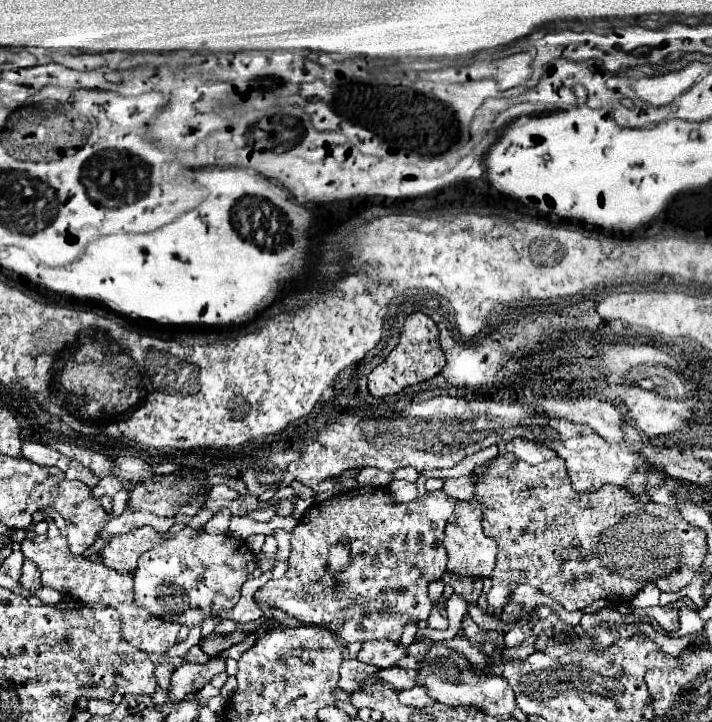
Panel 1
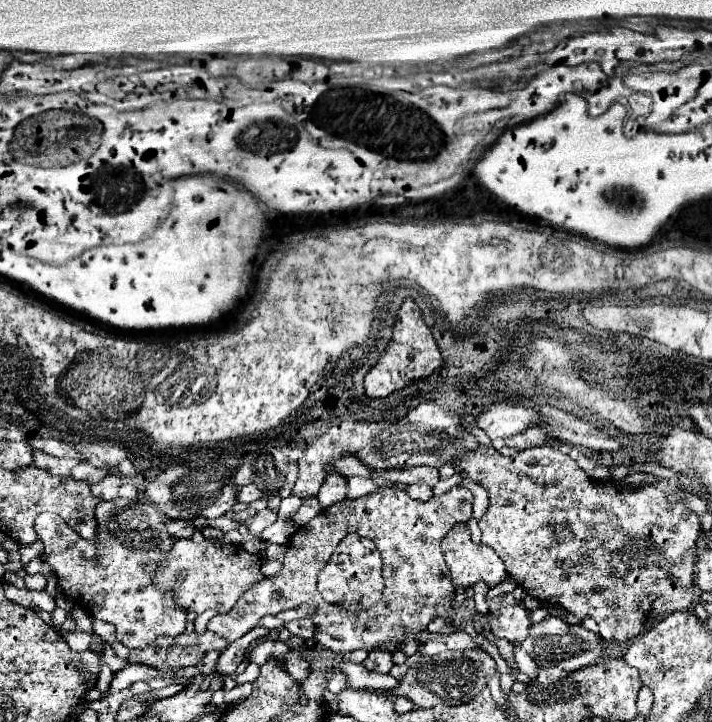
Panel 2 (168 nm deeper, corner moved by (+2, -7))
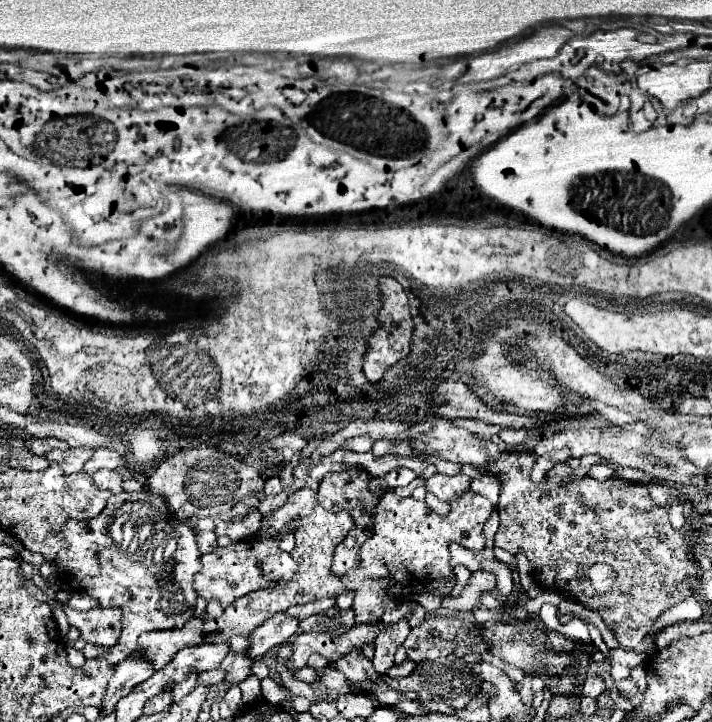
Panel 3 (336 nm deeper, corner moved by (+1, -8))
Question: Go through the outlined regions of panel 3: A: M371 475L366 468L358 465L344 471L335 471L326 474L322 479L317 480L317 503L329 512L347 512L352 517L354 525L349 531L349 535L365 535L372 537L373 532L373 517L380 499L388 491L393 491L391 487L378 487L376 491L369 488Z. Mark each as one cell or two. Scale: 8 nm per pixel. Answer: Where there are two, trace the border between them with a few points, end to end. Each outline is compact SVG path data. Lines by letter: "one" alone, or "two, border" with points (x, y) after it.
A: one

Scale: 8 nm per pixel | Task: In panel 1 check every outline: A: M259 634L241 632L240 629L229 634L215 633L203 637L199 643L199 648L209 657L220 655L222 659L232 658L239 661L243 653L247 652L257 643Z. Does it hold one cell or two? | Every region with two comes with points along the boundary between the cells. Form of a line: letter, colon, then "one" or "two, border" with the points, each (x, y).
A: two, border (248, 634), (244, 639), (234, 643), (219, 654)

